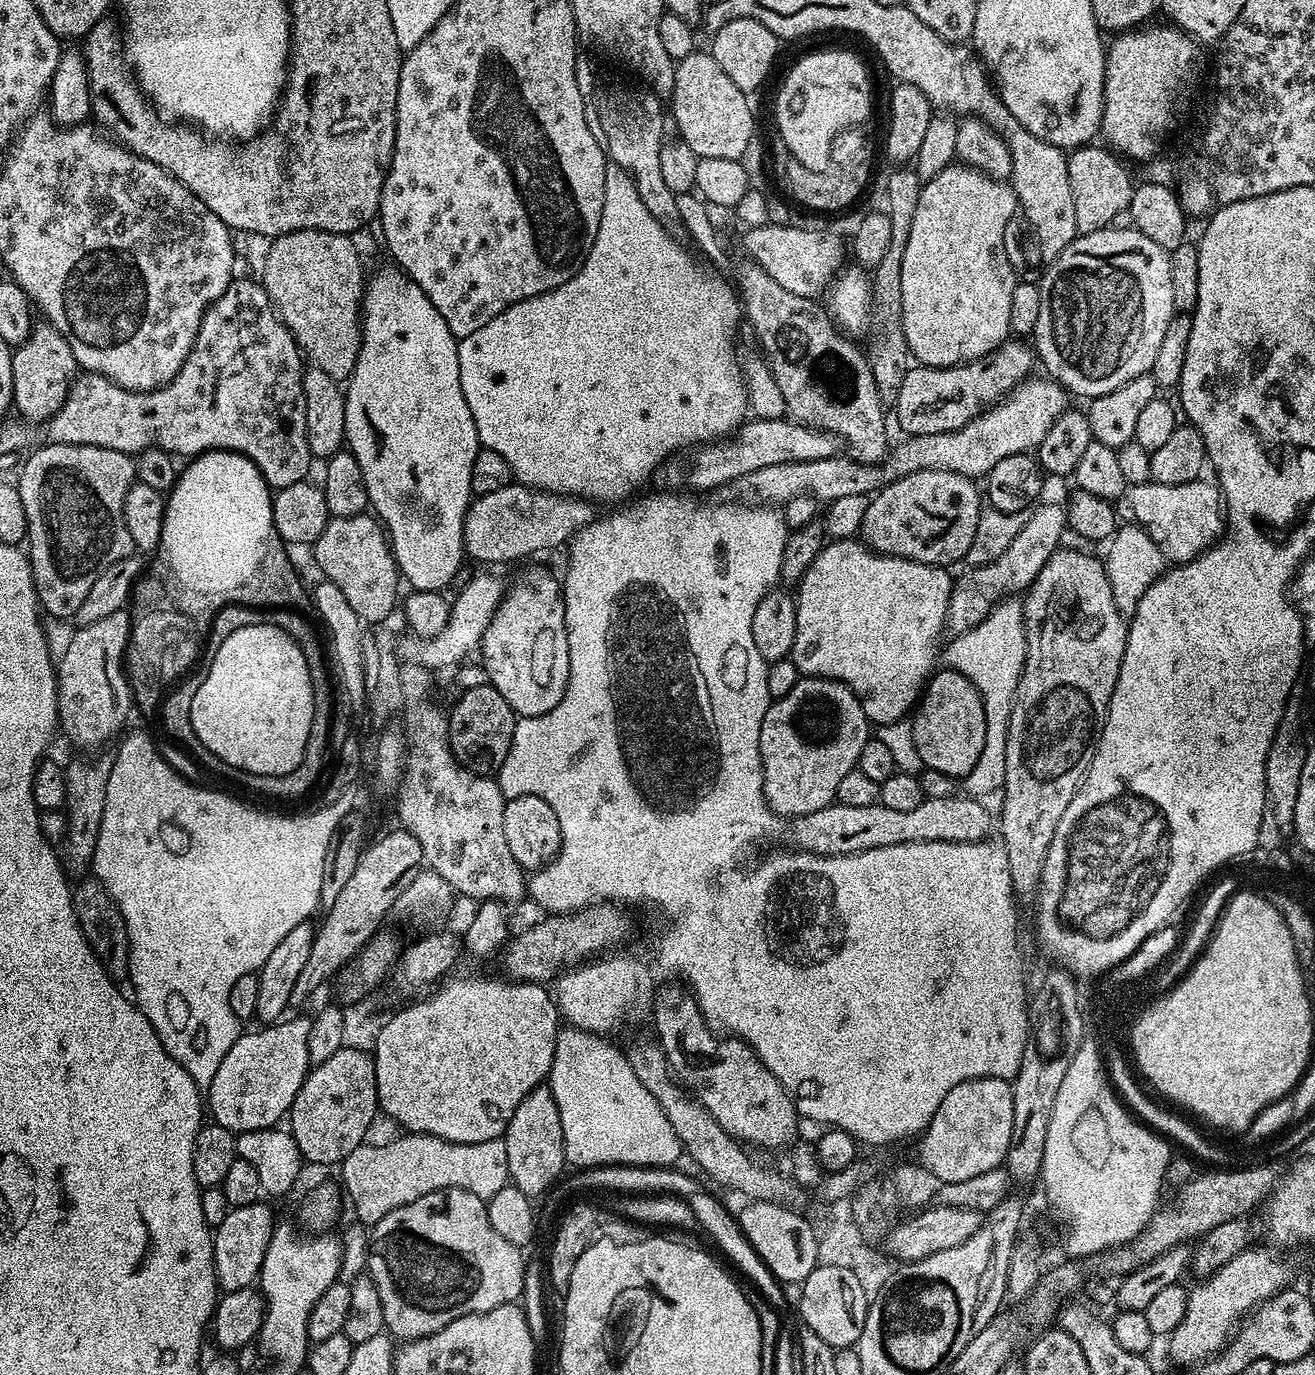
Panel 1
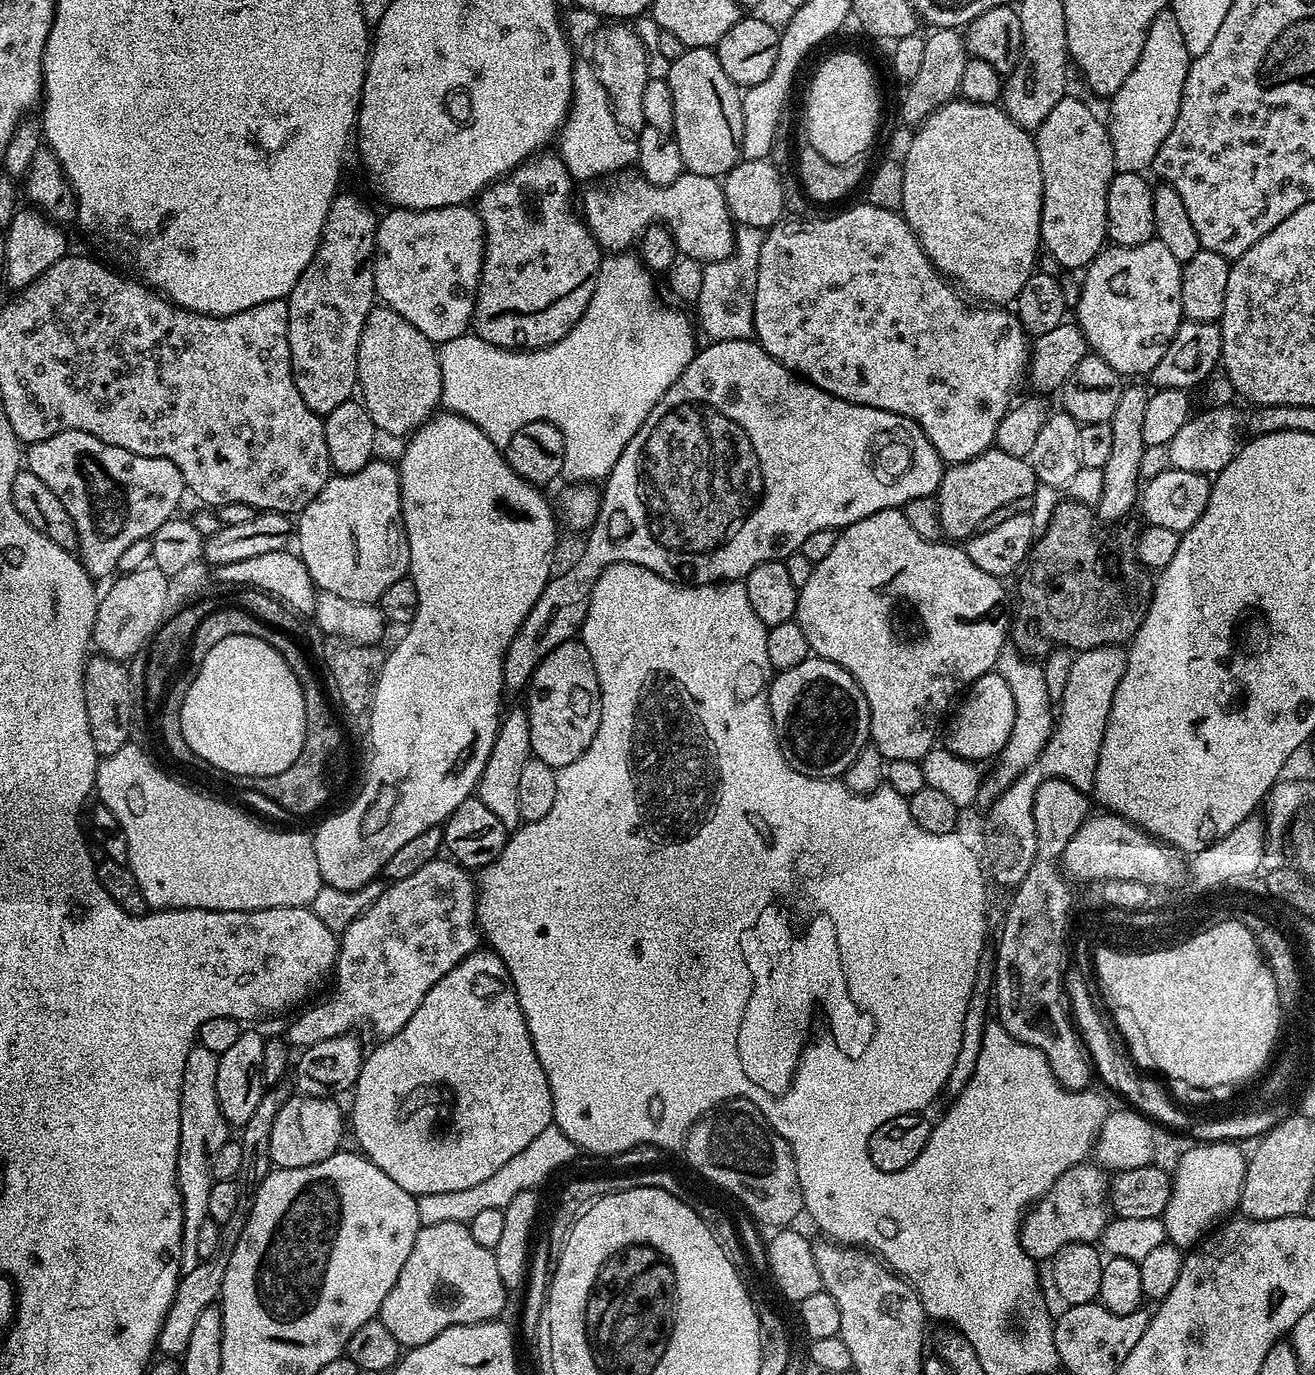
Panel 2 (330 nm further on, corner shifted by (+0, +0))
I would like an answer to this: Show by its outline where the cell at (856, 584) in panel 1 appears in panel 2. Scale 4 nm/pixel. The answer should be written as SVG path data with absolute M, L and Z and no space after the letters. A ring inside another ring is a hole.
M887 508L870 514L870 518L862 518L837 535L830 554L822 558L822 562L814 564L810 578L798 589L796 597L795 621L802 626L802 634L806 634L809 649L819 659L829 660L856 679L866 702L870 706L870 740L876 749L889 760L918 760L937 743L936 731L941 731L942 721L946 713L953 707L961 690L967 689L982 674L993 671L1000 663L1000 654L1006 647L1006 612L1004 616L1004 584L1005 581L994 574L986 574L986 570L978 570L974 562L970 562L967 551L952 542L937 542L922 538L906 522L906 514L899 508Z

